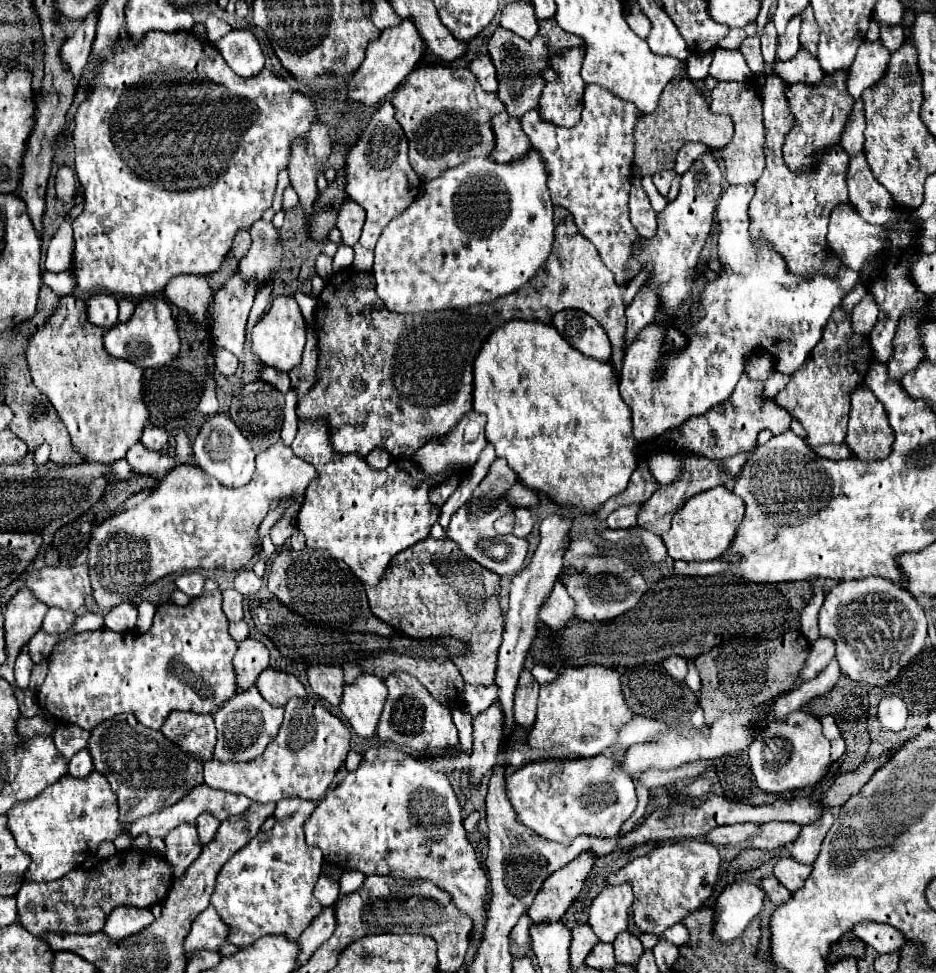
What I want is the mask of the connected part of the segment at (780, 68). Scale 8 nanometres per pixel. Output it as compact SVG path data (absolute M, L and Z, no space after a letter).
M800 49L796 53L796 57L792 57L790 61L776 61L772 67L772 73L780 79L784 79L784 83L808 83L808 85L816 85L822 77L824 71L820 69L816 57L812 57L806 49Z

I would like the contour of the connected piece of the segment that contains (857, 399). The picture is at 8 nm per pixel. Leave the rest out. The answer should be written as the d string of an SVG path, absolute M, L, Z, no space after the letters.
M860 385L852 393L846 435L848 449L860 461L880 461L892 451L892 441L894 433L888 425L884 405L870 393L870 389L866 389L866 385Z

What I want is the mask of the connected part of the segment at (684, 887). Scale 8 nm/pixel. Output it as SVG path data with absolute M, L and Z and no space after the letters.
M682 839L676 843L666 843L654 849L650 855L630 861L618 873L612 873L606 881L608 885L620 885L628 881L634 889L632 909L636 927L642 933L660 935L668 927L680 923L688 913L704 905L718 879L718 871L720 871L720 855L712 843Z

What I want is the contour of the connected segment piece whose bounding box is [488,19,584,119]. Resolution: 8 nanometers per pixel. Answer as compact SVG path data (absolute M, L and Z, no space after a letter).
M556 19L540 21L538 35L530 41L518 37L516 33L506 31L504 27L498 27L496 33L488 39L488 49L490 49L490 57L492 57L496 71L498 71L498 83L500 83L498 97L500 97L500 101L504 101L508 115L520 119L524 113L528 113L528 109L536 109L546 81L540 77L540 71L534 71L534 69L548 67L550 55L560 53L560 51L570 49L570 47L578 47L578 45L584 47L584 41L572 33L562 31L558 27Z

